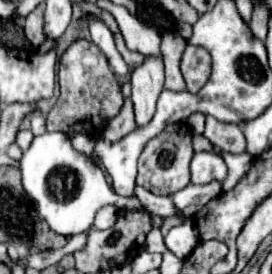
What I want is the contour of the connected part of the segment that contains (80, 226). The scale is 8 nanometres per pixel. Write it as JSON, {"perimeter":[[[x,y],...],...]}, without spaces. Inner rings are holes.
{"perimeter":[[[44,132],[32,138],[28,150],[20,160],[20,170],[24,172],[24,190],[34,200],[36,208],[40,206],[40,216],[48,226],[66,238],[88,232],[94,216],[100,208],[114,204],[122,210],[136,210],[140,202],[136,198],[122,198],[110,190],[104,171],[90,158],[72,148],[70,138],[64,132]]]}

